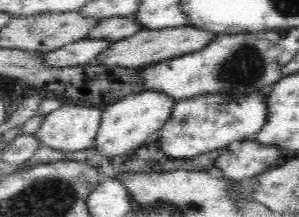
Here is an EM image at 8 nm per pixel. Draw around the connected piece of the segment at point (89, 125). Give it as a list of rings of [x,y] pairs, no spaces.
[[[65,103],[44,116],[34,135],[40,146],[65,153],[93,148],[101,117],[101,108]]]

